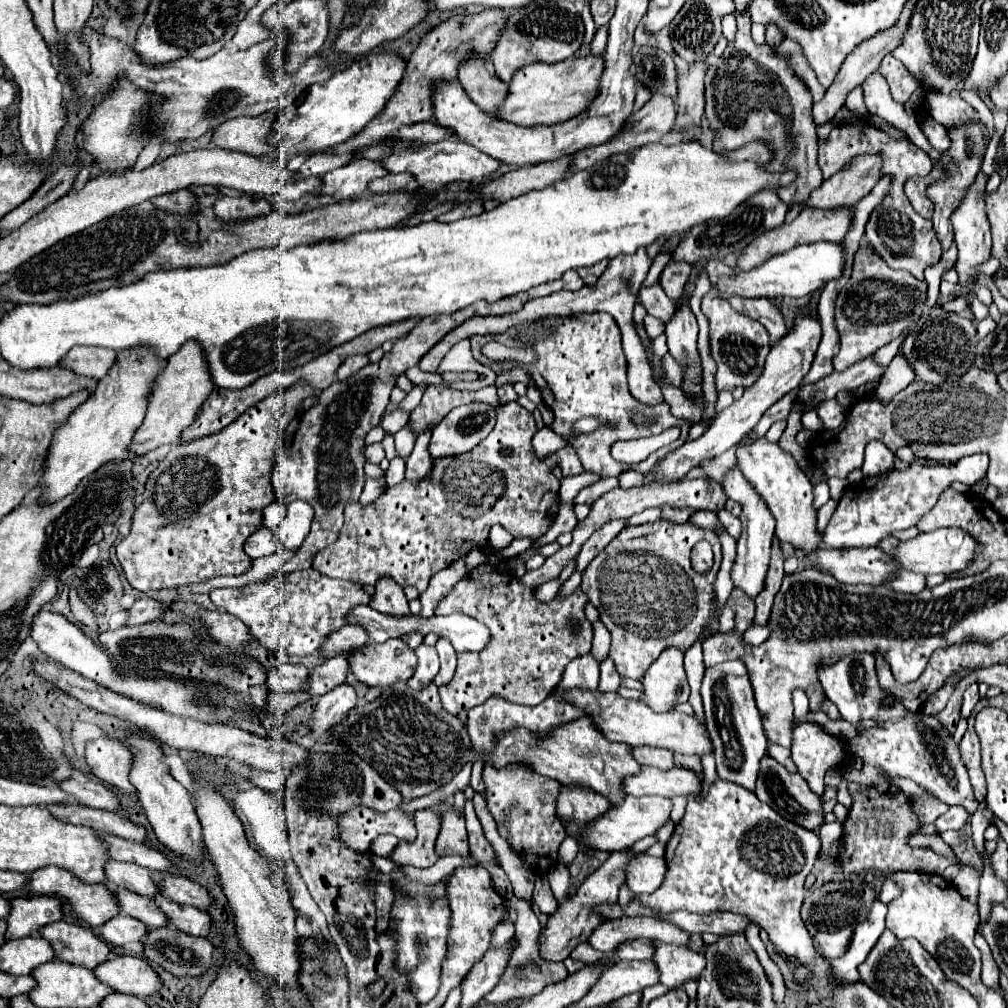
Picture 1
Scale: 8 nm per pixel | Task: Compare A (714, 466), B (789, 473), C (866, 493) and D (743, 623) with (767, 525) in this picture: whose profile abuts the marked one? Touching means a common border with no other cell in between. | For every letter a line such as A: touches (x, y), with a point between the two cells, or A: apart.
A: touches (725, 472)
B: touches (761, 498)
C: apart
D: touches (744, 593)

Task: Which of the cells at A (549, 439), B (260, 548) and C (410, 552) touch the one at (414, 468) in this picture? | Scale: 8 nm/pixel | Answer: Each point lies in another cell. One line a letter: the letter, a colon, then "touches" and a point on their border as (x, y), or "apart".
A: apart
B: apart
C: touches (426, 474)

